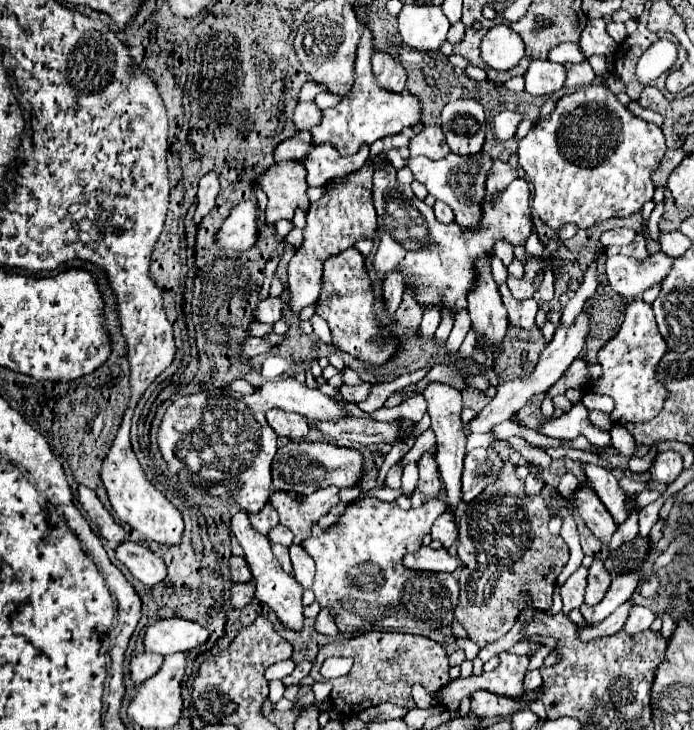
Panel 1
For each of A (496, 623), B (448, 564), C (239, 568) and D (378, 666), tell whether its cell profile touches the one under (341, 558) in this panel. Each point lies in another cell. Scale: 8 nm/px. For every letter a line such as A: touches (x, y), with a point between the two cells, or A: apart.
A: touches (454, 608)
B: touches (422, 570)
C: apart
D: touches (386, 631)

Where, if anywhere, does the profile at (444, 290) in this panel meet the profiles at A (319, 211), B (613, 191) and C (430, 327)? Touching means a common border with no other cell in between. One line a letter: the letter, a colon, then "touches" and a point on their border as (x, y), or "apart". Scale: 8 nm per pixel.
A: touches (372, 198)
B: touches (531, 192)
C: touches (435, 305)

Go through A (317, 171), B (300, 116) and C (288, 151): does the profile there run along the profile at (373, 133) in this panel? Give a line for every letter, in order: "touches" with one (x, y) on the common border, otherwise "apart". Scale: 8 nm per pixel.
A: touches (337, 150)
B: touches (319, 122)
C: touches (310, 138)

